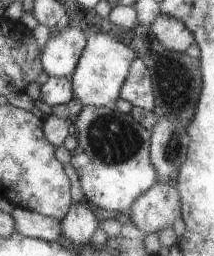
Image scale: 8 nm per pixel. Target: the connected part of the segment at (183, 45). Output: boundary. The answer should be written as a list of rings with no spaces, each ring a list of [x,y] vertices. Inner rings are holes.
[[[158,16],[153,23],[153,32],[156,37],[168,48],[174,51],[188,51],[197,37],[183,22],[176,18]]]

